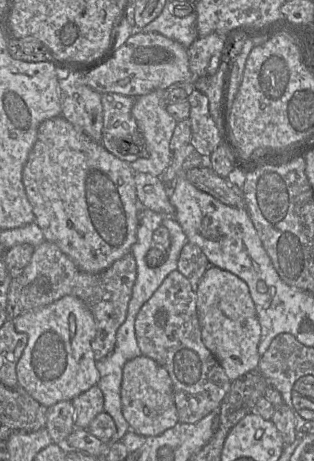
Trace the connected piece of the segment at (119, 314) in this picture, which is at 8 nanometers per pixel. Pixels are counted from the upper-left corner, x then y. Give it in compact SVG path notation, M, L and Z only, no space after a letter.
M46 240L35 248L29 264L16 279L22 287L21 303L24 311L47 306L66 295L82 300L95 319L96 335L92 341L92 350L95 360L100 361L115 348L117 331L126 320L136 277L136 261L132 253L126 254L102 272L90 274L81 271L55 243Z

